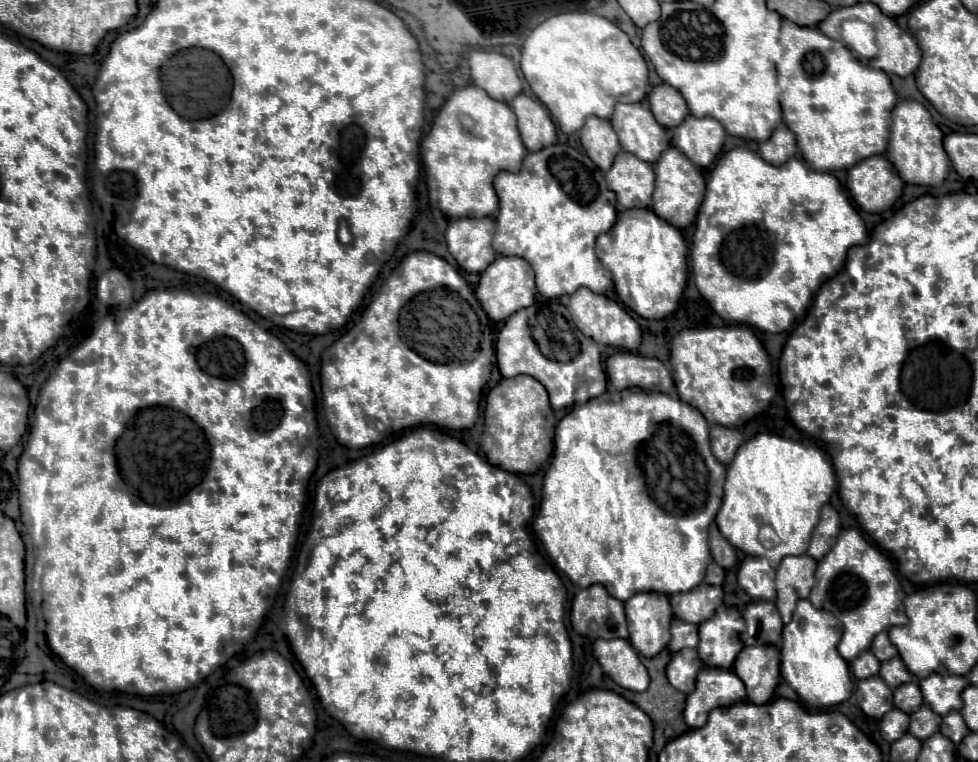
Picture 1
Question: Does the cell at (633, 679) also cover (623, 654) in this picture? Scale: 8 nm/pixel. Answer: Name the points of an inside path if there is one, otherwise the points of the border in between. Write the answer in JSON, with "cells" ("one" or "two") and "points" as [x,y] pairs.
{"cells":"one","points":[[623,670]]}

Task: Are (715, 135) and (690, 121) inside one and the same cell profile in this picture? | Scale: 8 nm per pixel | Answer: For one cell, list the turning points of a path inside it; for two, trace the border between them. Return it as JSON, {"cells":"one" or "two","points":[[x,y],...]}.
{"cells":"one","points":[[712,140]]}

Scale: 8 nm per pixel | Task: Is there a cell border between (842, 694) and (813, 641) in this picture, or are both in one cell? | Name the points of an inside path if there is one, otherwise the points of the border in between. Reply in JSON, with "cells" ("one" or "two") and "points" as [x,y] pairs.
{"cells":"one","points":[[821,658]]}

